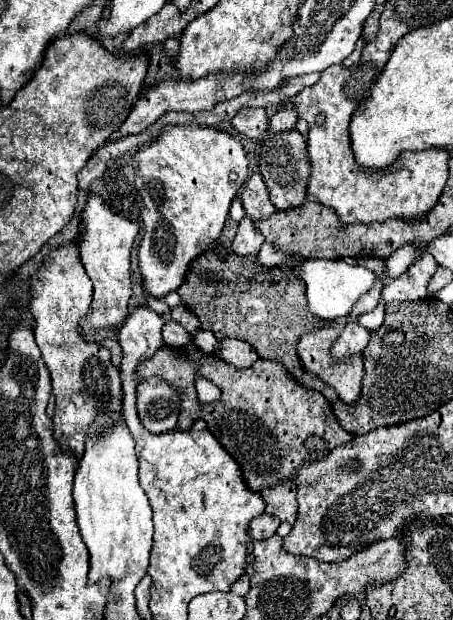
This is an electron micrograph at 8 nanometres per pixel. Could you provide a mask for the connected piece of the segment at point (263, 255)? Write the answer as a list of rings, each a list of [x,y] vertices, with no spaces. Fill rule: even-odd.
[[[268,242],[262,244],[260,252],[256,254],[256,262],[260,262],[262,266],[278,266],[280,262],[294,262],[294,264],[300,264],[304,262],[302,258],[294,258],[294,256],[288,256],[288,254],[282,254],[282,252],[276,252],[274,246],[270,246]]]

